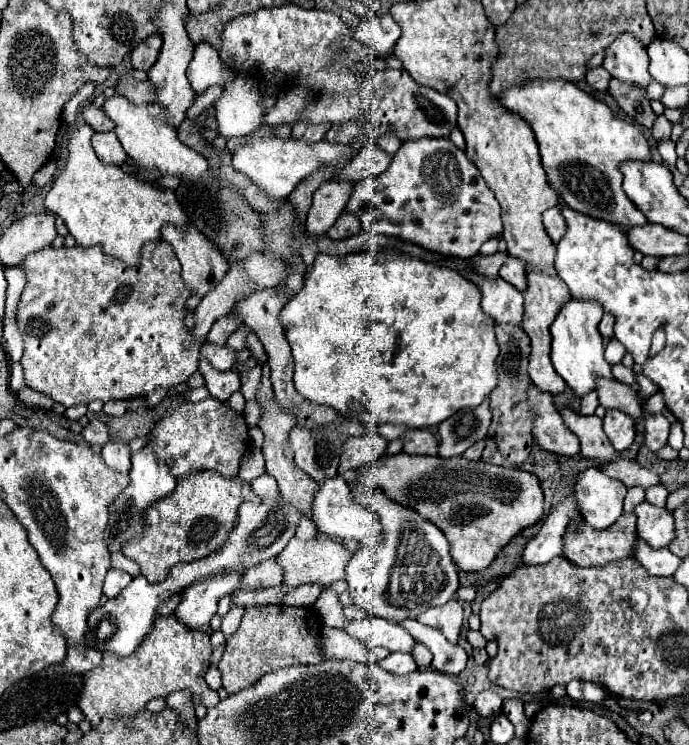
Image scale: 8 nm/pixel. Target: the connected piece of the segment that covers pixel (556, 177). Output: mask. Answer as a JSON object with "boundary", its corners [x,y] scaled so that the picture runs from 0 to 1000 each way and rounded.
{"boundary":[[[779,106],[774,111],[762,111],[762,117],[739,117],[739,122],[727,122],[721,128],[721,138],[727,144],[733,144],[736,149],[753,154],[756,160],[765,160],[768,170],[774,173],[776,189],[782,195],[785,219],[791,224],[797,251],[806,254],[808,262],[814,262],[814,267],[832,283],[840,283],[861,294],[884,297],[890,302],[907,305],[907,307],[939,299],[933,286],[910,267],[910,262],[901,251],[904,238],[896,227],[896,219],[907,216],[907,213],[933,213],[933,216],[945,213],[939,187],[922,168],[916,168],[904,160],[896,160],[878,138],[861,133],[858,128],[843,122],[835,111],[826,111],[817,106]]]}

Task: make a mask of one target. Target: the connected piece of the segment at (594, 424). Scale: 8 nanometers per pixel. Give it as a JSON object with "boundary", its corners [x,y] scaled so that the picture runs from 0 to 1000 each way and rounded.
{"boundary":[[[826,546],[811,549],[811,557],[814,557],[820,573],[826,573],[826,579],[832,579],[840,587],[843,611],[869,616],[872,621],[887,619],[887,613],[893,611],[893,603],[887,600],[881,584],[875,581],[875,570],[872,570],[869,560],[843,557]]]}

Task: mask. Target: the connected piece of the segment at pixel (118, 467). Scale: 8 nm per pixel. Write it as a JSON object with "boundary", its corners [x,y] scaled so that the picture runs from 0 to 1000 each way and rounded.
{"boundary":[[[158,589],[147,605],[147,613],[152,621],[167,632],[187,632],[190,627],[190,605],[184,595],[176,595],[173,589]]]}

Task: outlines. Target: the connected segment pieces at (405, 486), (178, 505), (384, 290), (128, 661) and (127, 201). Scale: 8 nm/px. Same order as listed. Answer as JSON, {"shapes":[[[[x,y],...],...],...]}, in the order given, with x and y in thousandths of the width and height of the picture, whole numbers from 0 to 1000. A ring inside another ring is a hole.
{"shapes":[[[[576,608],[570,613],[550,613],[518,635],[518,651],[536,659],[550,656],[576,675],[608,686],[617,697],[628,697],[655,732],[660,758],[684,769],[704,766],[747,718],[788,694],[791,667],[785,646],[759,630],[678,619],[675,613],[640,616],[631,611]],[[724,664],[736,664],[736,672]]],[[[283,632],[266,640],[248,664],[216,678],[208,715],[202,723],[190,723],[176,740],[181,748],[202,756],[205,772],[210,772],[216,783],[234,783],[254,758],[280,756],[315,740],[344,702],[347,678],[361,667],[367,667],[367,656],[347,640],[329,643],[312,632]]],[[[521,337],[509,340],[501,345],[480,345],[472,340],[463,340],[454,361],[443,372],[443,385],[414,409],[408,417],[408,434],[414,439],[417,458],[422,463],[425,479],[428,479],[428,519],[431,525],[451,541],[475,544],[483,546],[492,557],[501,562],[518,565],[518,568],[538,570],[594,570],[599,576],[623,576],[655,557],[660,557],[669,549],[687,549],[698,544],[721,519],[721,477],[724,477],[724,463],[718,452],[718,434],[710,428],[710,423],[701,420],[698,415],[698,396],[692,396],[692,385],[681,385],[669,369],[657,369],[655,361],[643,358],[628,358],[620,356],[611,348],[582,342],[576,337]]],[[[254,826],[228,828],[222,844],[193,879],[179,882],[161,874],[149,877],[149,893],[120,906],[120,925],[112,938],[112,949],[120,954],[132,973],[141,973],[152,960],[196,960],[225,936],[242,936],[251,928],[271,925],[280,933],[292,933],[298,949],[312,949],[318,941],[315,928],[306,928],[295,914],[303,898],[303,852],[277,847]]],[[[118,168],[103,181],[97,219],[65,262],[65,281],[94,297],[112,329],[144,329],[152,342],[164,342],[184,356],[196,356],[202,350],[205,332],[231,321],[231,307],[237,299],[269,302],[271,289],[257,272],[257,264],[251,270],[248,254],[239,254],[231,246],[202,243],[179,232],[176,224],[147,219],[135,205],[132,184],[135,173],[129,168]]]]}

